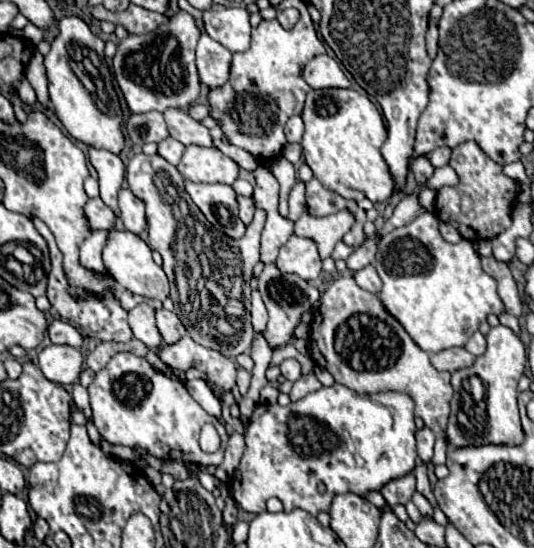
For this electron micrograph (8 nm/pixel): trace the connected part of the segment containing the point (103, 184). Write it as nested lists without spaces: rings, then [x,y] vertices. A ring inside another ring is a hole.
[[[89,147],[89,161],[95,167],[97,175],[99,175],[99,191],[101,191],[101,199],[107,207],[111,207],[115,211],[115,215],[119,215],[119,207],[117,207],[117,193],[123,187],[123,163],[117,155],[105,151],[105,149],[95,149]]]

